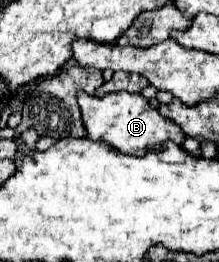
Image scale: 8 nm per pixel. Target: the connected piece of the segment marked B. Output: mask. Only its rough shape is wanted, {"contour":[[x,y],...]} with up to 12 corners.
{"contour":[[79,91],[87,139],[143,155],[181,127],[139,93]]}

